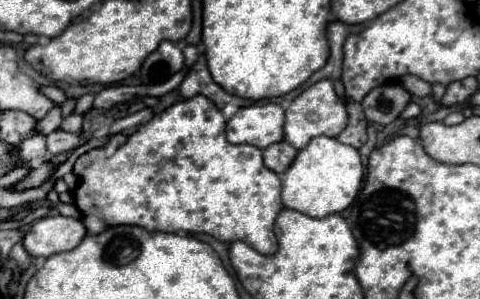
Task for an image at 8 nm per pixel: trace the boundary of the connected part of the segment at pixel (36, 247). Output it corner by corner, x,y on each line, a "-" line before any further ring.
49,215
31,225
23,237
23,247
33,257
51,257
55,253
75,249
85,235
87,229
79,219

